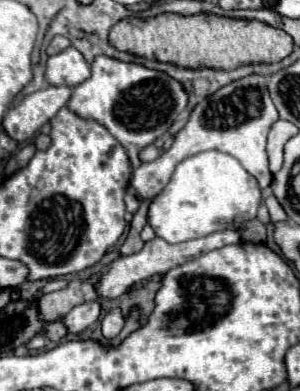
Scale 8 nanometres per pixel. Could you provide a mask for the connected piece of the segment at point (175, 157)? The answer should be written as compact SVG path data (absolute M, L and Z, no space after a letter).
M247 76L243 80L223 86L213 96L199 102L191 110L187 124L173 138L173 146L165 150L157 160L143 162L139 168L133 170L131 186L141 194L141 198L143 200L155 198L163 190L163 186L167 186L175 166L181 160L195 156L199 152L205 152L205 150L219 150L219 152L235 156L243 164L243 168L257 178L259 186L267 188L271 184L271 172L269 172L265 142L267 142L269 128L279 116L269 98L265 82L267 78L263 76Z

